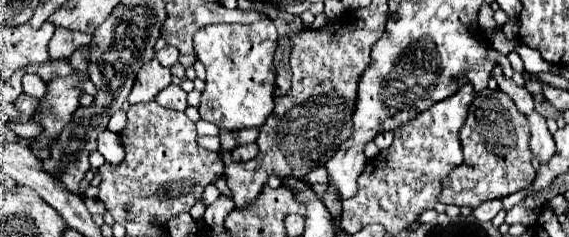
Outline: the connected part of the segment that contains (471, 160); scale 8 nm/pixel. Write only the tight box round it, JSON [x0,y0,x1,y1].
[443,89,535,207]

